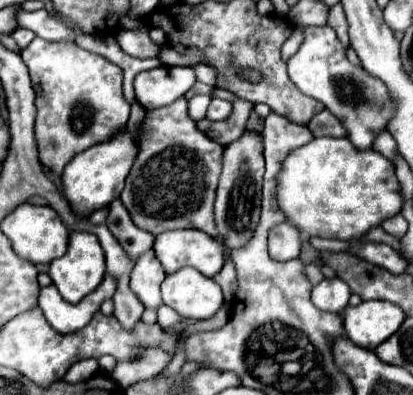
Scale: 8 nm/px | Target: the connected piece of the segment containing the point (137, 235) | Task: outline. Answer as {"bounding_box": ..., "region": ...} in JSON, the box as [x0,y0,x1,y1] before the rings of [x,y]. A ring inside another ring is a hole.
{"bounding_box":[107,200,155,262],"region":[[[113,200],[109,204],[107,228],[121,242],[123,250],[129,254],[129,258],[133,258],[133,262],[145,250],[151,250],[153,240],[155,240],[153,234],[149,234],[149,232],[145,232],[145,230],[141,230],[139,226],[133,224],[133,220],[129,218],[129,212],[125,210],[125,206],[119,200]]]}

